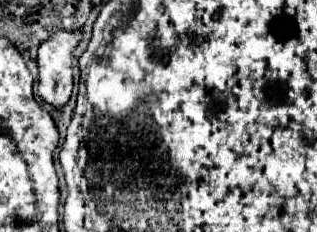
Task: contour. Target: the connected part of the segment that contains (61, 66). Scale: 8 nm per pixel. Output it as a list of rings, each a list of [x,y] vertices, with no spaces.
[[[58,31],[38,49],[38,95],[44,103],[62,109],[72,95],[72,51],[80,43],[82,33]]]

